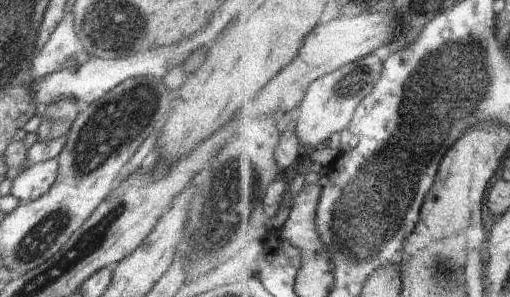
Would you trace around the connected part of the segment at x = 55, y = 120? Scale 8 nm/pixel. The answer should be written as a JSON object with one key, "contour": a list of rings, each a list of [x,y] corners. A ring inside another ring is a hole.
{"contour":[[[64,97],[47,108],[41,108],[39,114],[42,122],[37,129],[39,141],[52,141],[66,136],[79,113],[77,101],[72,101],[70,97]]]}

